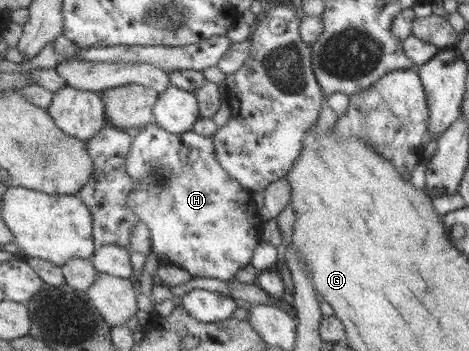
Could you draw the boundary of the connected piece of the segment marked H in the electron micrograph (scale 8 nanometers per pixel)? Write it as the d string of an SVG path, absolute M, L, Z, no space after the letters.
M155 123L140 128L125 158L125 171L132 182L126 206L148 227L151 252L158 260L183 268L193 277L230 281L238 270L250 264L255 246L262 240L262 218L253 194L230 178L218 164L213 145L211 137L200 136L194 131L170 134Z

